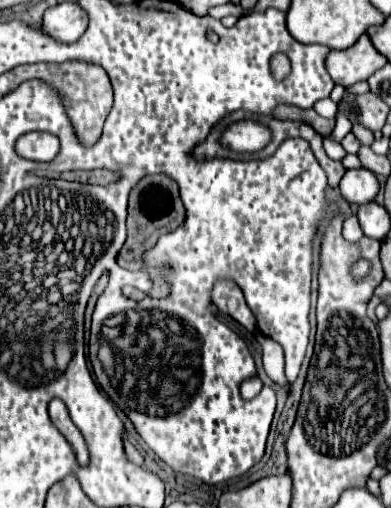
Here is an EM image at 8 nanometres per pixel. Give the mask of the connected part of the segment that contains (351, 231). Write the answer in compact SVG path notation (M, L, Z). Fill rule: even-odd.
M355 214L344 220L342 236L344 236L346 240L350 240L350 242L356 242L356 240L360 240L360 238L364 236L364 234L362 234L362 230L360 230L360 225Z

